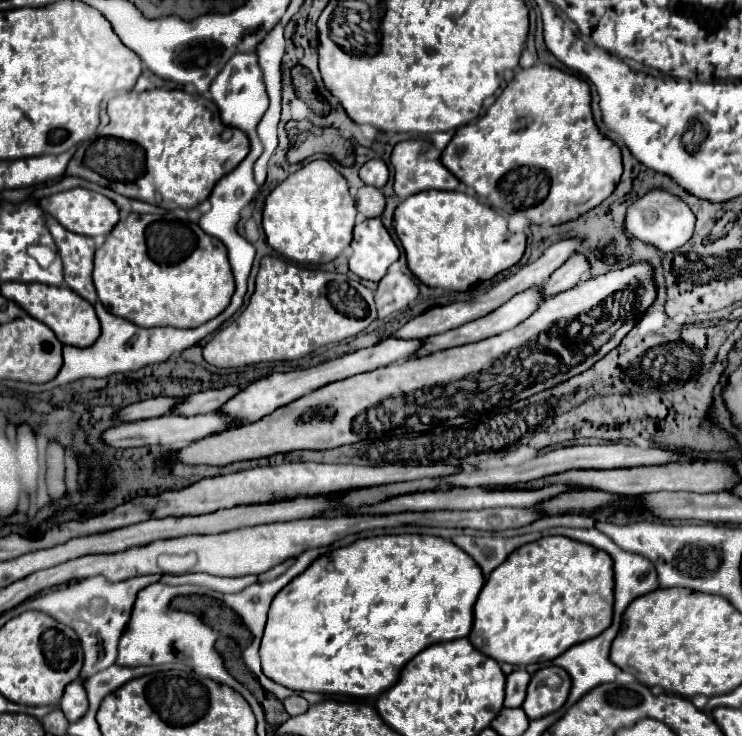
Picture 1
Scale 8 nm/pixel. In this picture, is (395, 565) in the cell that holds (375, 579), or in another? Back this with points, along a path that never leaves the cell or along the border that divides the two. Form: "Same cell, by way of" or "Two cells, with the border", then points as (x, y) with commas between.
Same cell, by way of (375, 578), (385, 570)

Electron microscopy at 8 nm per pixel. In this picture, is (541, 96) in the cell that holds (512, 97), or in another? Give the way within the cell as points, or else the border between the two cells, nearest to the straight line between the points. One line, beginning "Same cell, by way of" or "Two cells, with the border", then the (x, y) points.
Same cell, by way of (524, 101)

